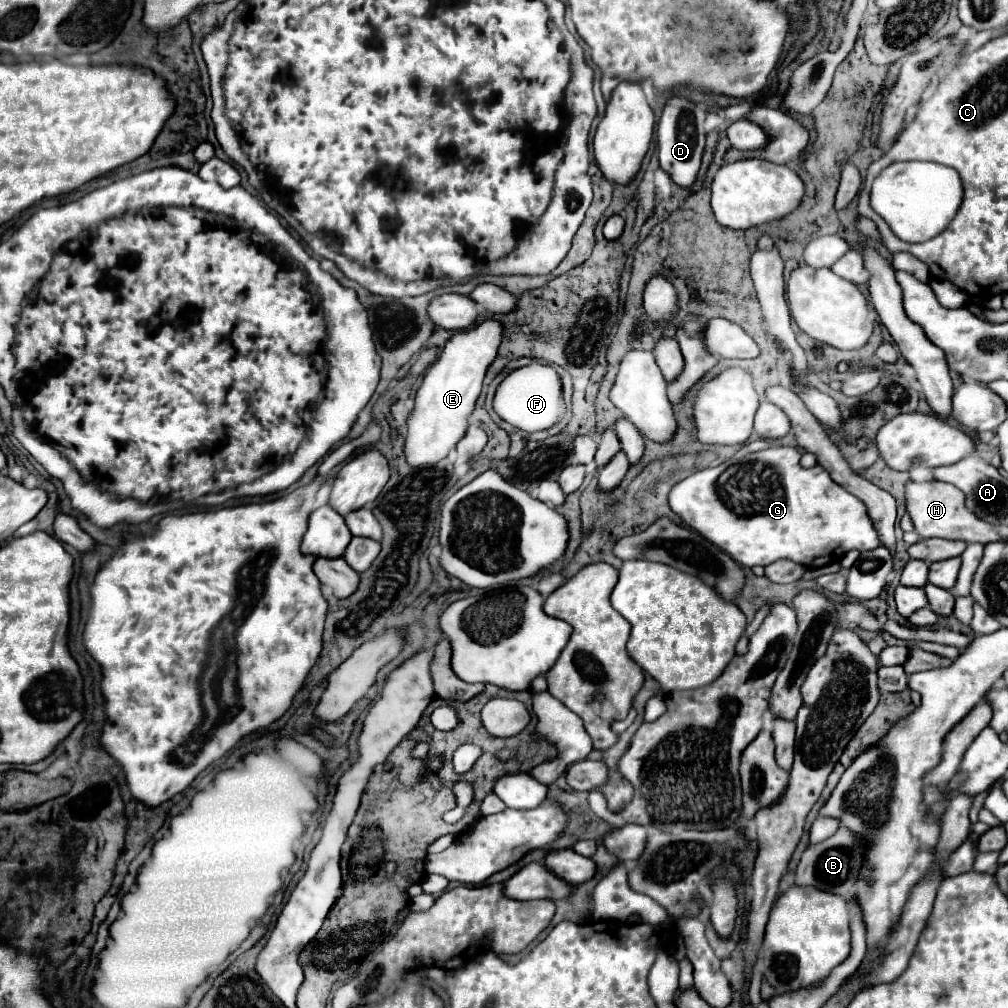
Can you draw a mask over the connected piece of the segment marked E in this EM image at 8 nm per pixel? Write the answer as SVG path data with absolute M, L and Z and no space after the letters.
M485 320L477 328L457 332L449 338L439 360L433 362L425 372L423 384L417 390L415 410L407 420L409 432L405 440L405 454L409 464L435 464L461 440L467 430L467 416L473 412L485 372L497 356L501 338L503 328L497 320Z

